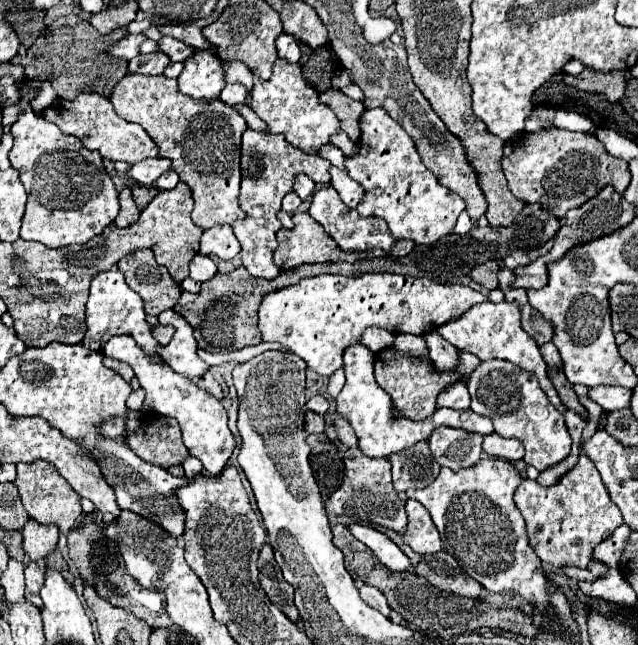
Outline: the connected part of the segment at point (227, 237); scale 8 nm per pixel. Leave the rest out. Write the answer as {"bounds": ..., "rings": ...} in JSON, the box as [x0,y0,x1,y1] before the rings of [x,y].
{"bounds":[201,224,241,260],"rings":[[[223,224],[223,226],[213,226],[203,232],[201,252],[205,256],[213,254],[223,260],[233,260],[241,252],[241,244],[237,236],[233,234],[233,228],[229,224]]]}

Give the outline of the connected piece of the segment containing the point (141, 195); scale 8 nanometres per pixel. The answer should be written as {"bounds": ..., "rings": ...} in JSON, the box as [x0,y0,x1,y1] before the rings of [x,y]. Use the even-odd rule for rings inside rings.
{"bounds":[131,186,157,210],"rings":[[[133,186],[131,188],[131,194],[133,194],[133,200],[137,204],[139,210],[143,210],[155,196],[157,196],[157,188],[145,188],[145,186]]]}

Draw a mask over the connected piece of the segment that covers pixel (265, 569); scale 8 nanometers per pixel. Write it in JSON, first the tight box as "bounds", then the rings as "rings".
{"bounds":[257,542,299,620],"rings":[[[267,542],[259,550],[257,566],[259,566],[259,584],[263,586],[267,598],[281,612],[285,612],[289,620],[299,620],[299,610],[293,604],[293,588],[289,586],[289,582],[283,580],[283,574],[273,558],[273,550]]]}

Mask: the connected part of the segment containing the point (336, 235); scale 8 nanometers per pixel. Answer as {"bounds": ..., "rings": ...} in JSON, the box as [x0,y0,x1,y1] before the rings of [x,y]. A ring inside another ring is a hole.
{"bounds":[309,186,395,252],"rings":[[[325,186],[313,194],[309,214],[313,216],[315,222],[319,222],[325,228],[325,232],[341,246],[341,250],[349,250],[349,252],[363,252],[363,250],[375,250],[375,248],[389,250],[391,244],[395,244],[395,238],[391,236],[385,220],[359,216],[357,210],[347,208],[341,202],[341,198],[339,198],[339,194],[335,194],[333,186]]]}

